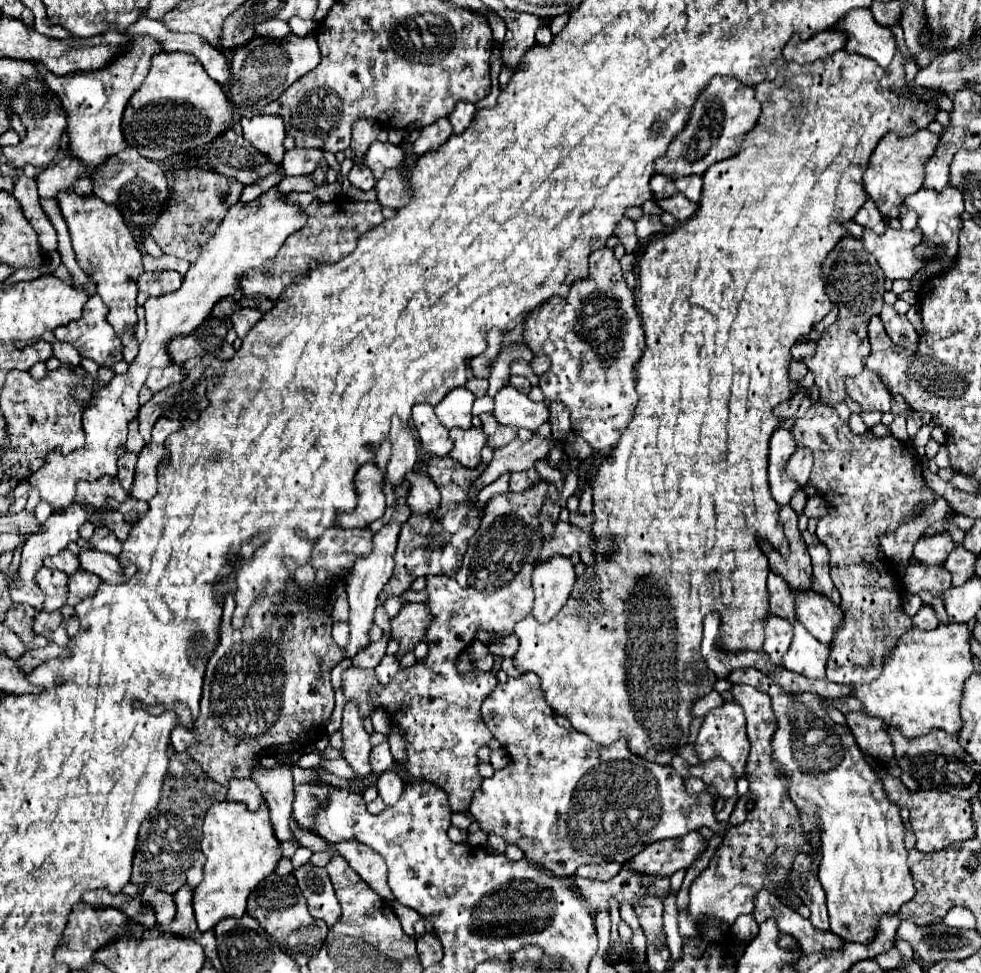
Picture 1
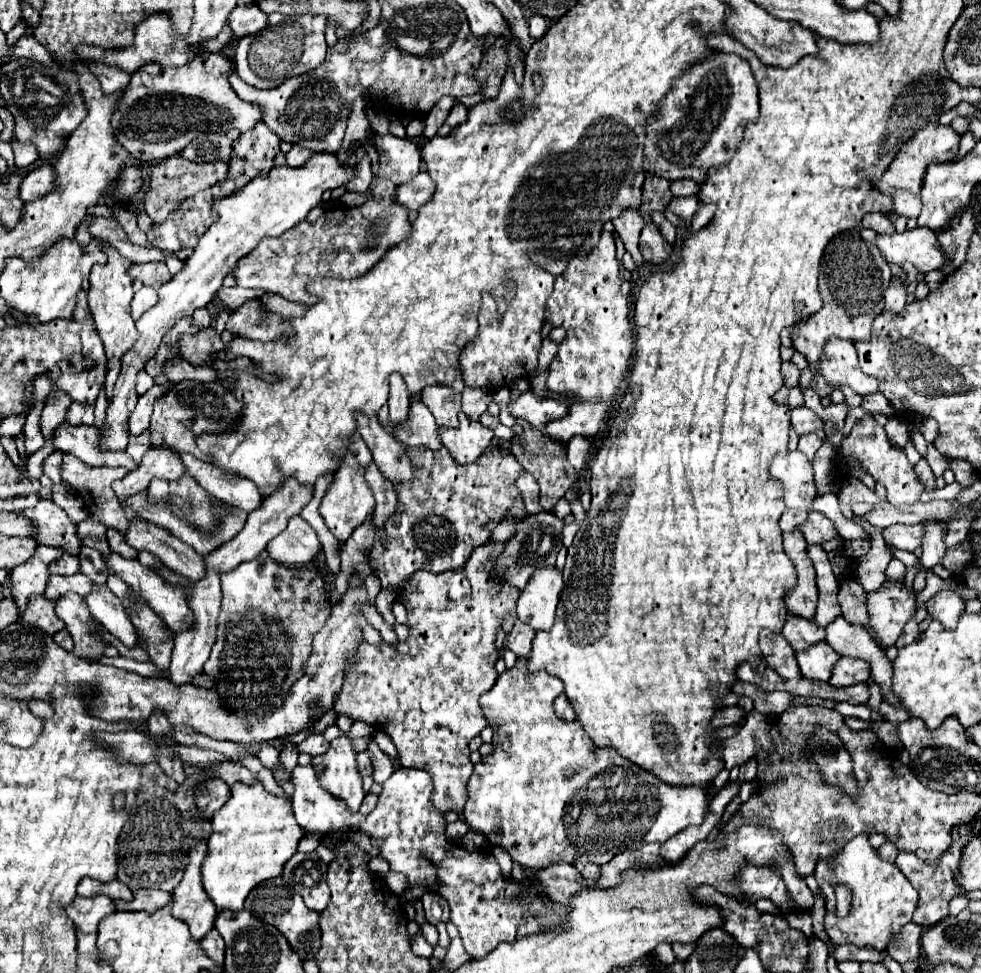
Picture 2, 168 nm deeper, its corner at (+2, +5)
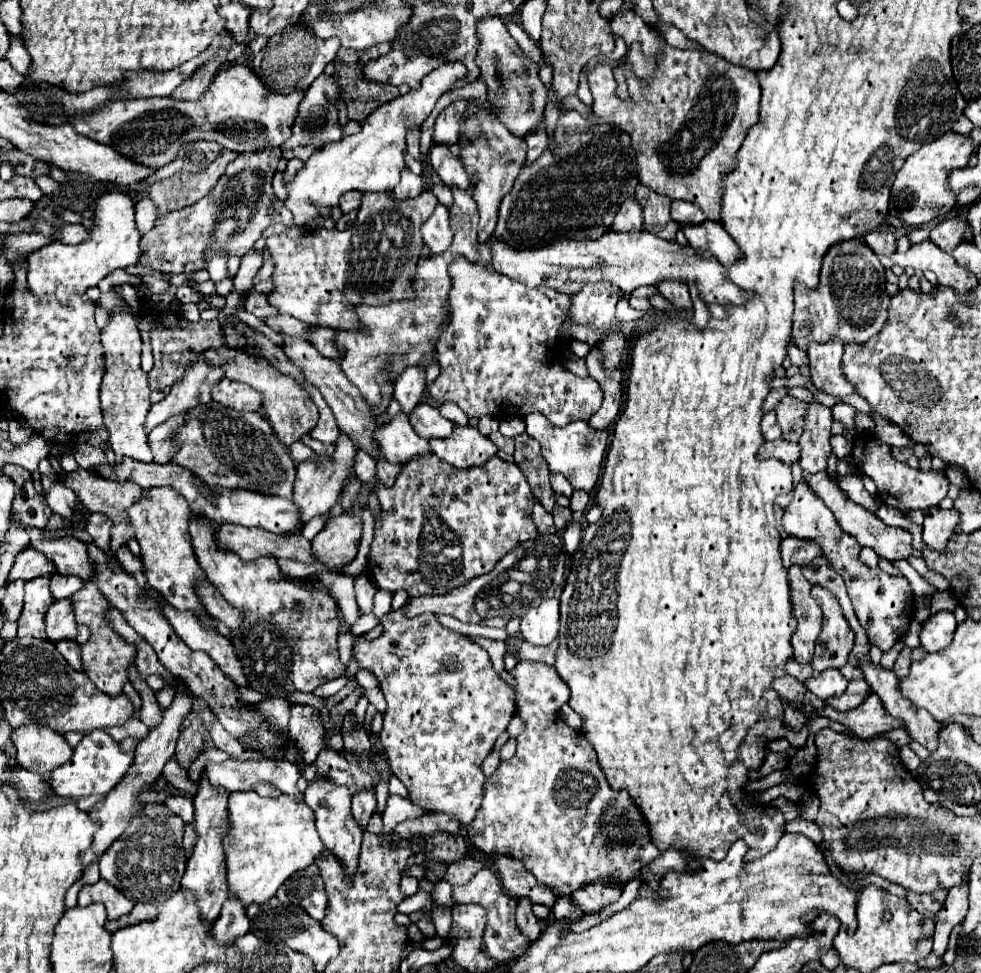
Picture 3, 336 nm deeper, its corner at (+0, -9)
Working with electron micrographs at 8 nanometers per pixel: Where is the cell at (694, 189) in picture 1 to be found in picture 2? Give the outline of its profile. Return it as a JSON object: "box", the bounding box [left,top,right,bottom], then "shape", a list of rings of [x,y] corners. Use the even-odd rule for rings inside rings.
{"box":[671,180,699,196],"shape":[[[677,180],[671,182],[671,192],[673,196],[693,196],[699,192],[699,184],[693,180]]]}

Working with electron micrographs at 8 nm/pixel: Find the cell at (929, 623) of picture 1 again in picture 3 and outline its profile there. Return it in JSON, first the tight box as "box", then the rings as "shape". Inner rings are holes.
{"box":[893,648,911,678],"shape":[[[903,648],[901,650],[901,658],[897,658],[897,662],[893,666],[897,678],[903,678],[903,676],[909,674],[909,666],[911,666],[911,658],[909,656],[911,656],[911,648]]]}

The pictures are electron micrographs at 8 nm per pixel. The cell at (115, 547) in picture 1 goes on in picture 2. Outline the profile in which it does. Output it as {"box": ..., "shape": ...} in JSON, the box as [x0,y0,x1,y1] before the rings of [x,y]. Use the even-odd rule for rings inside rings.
{"box":[107,528,137,558],"shape":[[[113,528],[107,530],[107,540],[109,540],[109,546],[113,552],[125,556],[125,558],[137,558],[137,550],[131,548],[127,542],[125,542],[125,536]]]}

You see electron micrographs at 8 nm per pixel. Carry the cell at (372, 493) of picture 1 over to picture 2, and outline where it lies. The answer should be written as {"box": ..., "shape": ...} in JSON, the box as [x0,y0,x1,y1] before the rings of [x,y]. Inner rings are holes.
{"box":[319,440,375,542],"shape":[[[357,440],[353,444],[349,444],[349,452],[345,456],[345,460],[341,462],[339,470],[335,472],[335,480],[333,484],[329,486],[327,494],[323,496],[321,500],[321,506],[319,506],[319,514],[323,516],[327,528],[331,530],[333,536],[337,536],[337,540],[345,542],[353,530],[357,526],[361,526],[363,522],[367,522],[373,514],[373,508],[375,508],[375,500],[373,500],[373,494],[371,494],[371,488],[365,480],[365,466],[371,462],[371,452],[369,448],[365,446],[363,440]]]}

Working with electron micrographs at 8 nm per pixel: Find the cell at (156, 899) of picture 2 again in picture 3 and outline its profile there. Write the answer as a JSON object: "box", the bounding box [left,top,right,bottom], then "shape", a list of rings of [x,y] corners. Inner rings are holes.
{"box":[107,904,157,932],"shape":[[[135,904],[135,908],[131,910],[131,914],[127,916],[121,916],[117,920],[107,920],[107,930],[109,932],[115,932],[119,928],[125,928],[125,926],[133,926],[133,924],[139,924],[139,922],[147,922],[147,920],[153,920],[157,916],[157,908],[153,904]]]}

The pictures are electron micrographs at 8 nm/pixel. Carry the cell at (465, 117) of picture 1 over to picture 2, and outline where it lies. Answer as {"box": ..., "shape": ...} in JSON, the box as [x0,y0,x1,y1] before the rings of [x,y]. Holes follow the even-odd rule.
{"box":[439,104,467,136],"shape":[[[457,104],[453,110],[451,110],[451,114],[449,114],[449,118],[445,120],[445,124],[439,128],[439,136],[449,136],[449,132],[455,128],[455,126],[459,126],[461,122],[465,122],[467,120],[467,108],[465,106],[461,106],[461,104]]]}

